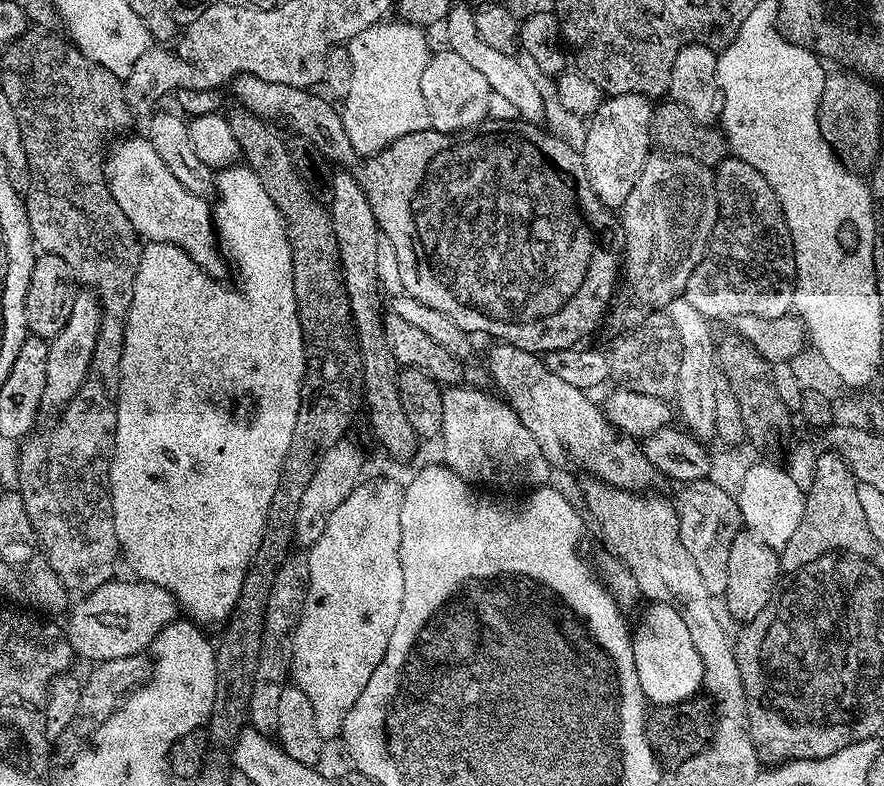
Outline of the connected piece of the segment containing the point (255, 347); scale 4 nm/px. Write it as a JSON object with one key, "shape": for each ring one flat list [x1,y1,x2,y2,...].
{"shape":[[259,186,251,187,236,188,232,196,240,204,252,204,257,200,256,212,250,213,248,220,232,220,228,224,228,232,232,235,228,244,234,251,240,252,236,256,236,264,240,267,240,280,245,284,244,292,239,292,236,288,228,288,224,292,221,281,209,276,178,246,148,242,142,248,138,278,134,282,134,302,130,302,128,324,124,328,120,385,116,399,118,427,110,466,114,530,118,534,123,561,125,559,132,567,131,575,137,580,162,586,162,590,175,598,183,615,200,626,212,624,215,620,227,621,236,609,246,570,252,564,262,542,266,514,270,510,270,498,274,498,274,489,278,487,282,462,286,462,286,454,290,450,294,422,298,422,302,390,300,381,304,379,304,339,296,313,294,286,291,284,292,251,288,245,288,225,278,222,270,194,266,194,266,190]]}

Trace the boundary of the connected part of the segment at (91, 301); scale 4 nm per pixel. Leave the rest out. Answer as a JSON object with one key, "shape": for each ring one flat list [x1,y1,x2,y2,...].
{"shape":[[88,290,77,291,74,307,70,309,70,319,66,326,56,336,52,337,48,345,46,360,46,390,42,390,41,413,59,413,78,394,78,386,86,378,86,370,90,370,90,358,94,354,94,342,98,342,100,329,100,302]]}

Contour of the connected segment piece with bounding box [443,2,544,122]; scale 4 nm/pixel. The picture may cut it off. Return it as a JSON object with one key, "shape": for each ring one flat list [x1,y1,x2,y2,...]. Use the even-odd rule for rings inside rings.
{"shape":[[460,2,453,3,443,28,445,34,448,35,447,47,454,54,458,54,458,58,463,58,473,70,479,70,482,73,482,78,486,78,492,95,497,101,505,100,520,115,517,117,521,121,540,122,544,120,544,98,538,90,537,77,533,74,531,76,528,73,529,65,519,64,515,60,517,58,515,55,494,50,494,46,486,46,486,42,478,38,476,13,471,7,468,9]]}

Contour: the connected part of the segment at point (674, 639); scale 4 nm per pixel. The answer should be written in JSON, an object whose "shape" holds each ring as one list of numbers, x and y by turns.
{"shape":[[665,604,647,605,640,621,631,629,634,666,638,666,638,682,649,705,680,704,695,697,704,683,702,658,694,650,694,638,686,630,686,622,674,606]]}

